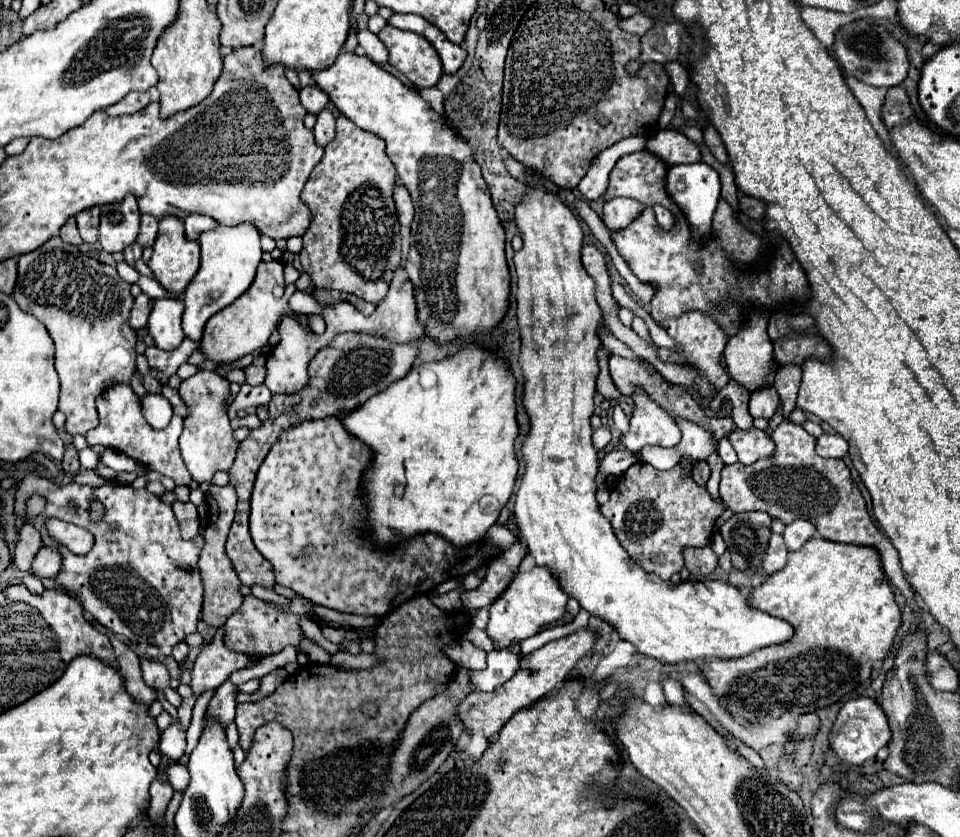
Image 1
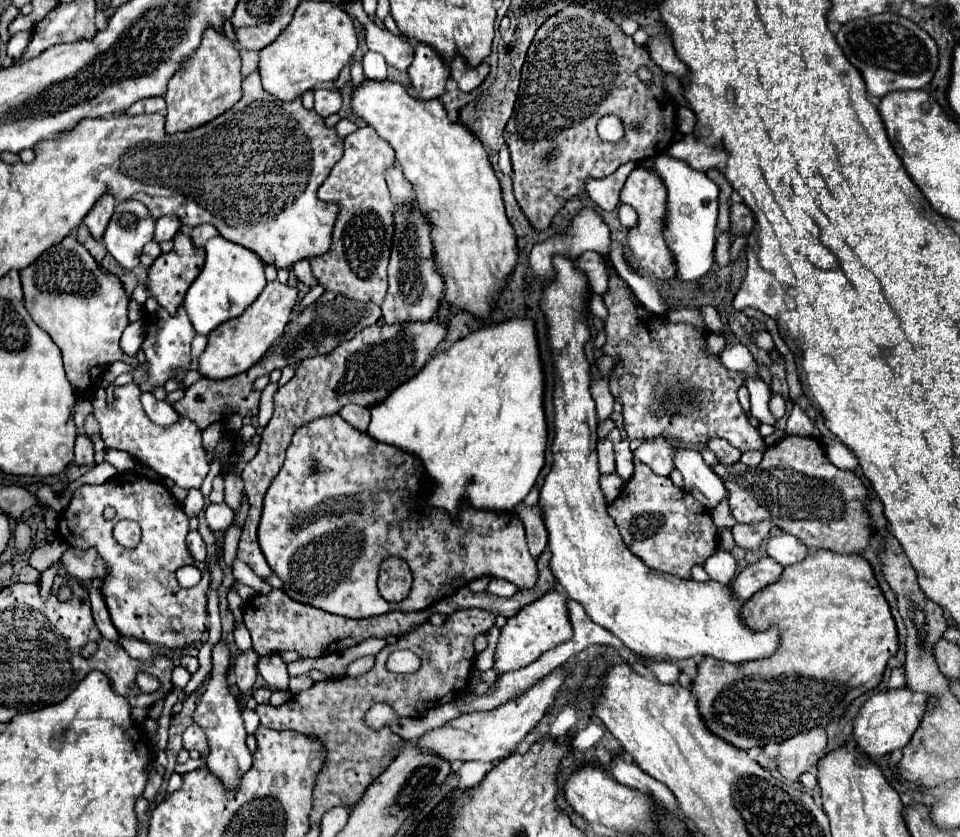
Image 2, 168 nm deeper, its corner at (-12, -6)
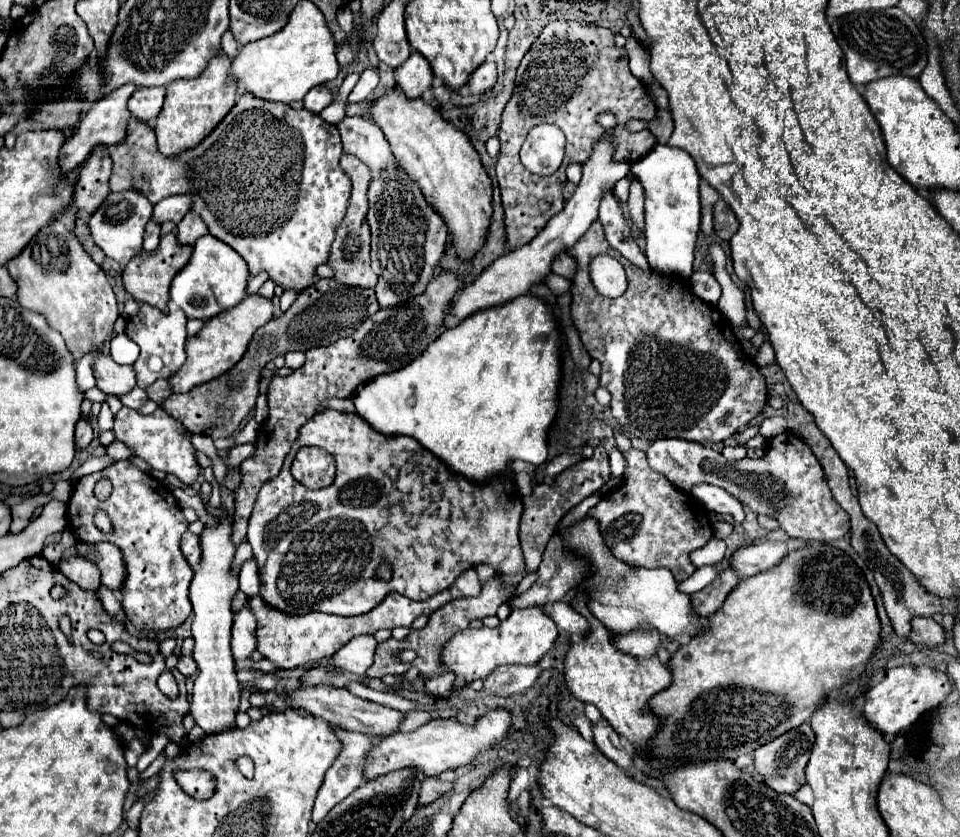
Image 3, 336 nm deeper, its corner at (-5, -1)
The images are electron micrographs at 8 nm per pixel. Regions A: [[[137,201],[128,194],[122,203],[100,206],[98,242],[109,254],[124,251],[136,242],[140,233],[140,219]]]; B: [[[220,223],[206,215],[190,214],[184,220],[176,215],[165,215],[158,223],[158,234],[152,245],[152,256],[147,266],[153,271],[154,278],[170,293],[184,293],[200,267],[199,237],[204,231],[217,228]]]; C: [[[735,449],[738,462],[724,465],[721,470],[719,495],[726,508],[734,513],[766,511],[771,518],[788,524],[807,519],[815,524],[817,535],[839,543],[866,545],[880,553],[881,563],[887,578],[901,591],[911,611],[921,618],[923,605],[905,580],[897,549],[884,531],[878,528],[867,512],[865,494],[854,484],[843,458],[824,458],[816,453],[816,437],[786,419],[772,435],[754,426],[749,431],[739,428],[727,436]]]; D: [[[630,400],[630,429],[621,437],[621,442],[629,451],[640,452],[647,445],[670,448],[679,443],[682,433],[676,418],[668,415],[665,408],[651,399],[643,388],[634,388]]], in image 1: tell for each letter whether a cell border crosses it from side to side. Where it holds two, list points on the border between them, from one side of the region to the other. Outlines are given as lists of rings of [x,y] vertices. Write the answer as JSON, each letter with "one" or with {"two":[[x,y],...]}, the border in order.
{"A":"one","B":{"two":[[184,220],[184,234],[197,242]]},"C":{"two":[[770,436],[774,442],[774,452],[771,457],[759,458],[750,464],[738,462]]},"D":"one"}

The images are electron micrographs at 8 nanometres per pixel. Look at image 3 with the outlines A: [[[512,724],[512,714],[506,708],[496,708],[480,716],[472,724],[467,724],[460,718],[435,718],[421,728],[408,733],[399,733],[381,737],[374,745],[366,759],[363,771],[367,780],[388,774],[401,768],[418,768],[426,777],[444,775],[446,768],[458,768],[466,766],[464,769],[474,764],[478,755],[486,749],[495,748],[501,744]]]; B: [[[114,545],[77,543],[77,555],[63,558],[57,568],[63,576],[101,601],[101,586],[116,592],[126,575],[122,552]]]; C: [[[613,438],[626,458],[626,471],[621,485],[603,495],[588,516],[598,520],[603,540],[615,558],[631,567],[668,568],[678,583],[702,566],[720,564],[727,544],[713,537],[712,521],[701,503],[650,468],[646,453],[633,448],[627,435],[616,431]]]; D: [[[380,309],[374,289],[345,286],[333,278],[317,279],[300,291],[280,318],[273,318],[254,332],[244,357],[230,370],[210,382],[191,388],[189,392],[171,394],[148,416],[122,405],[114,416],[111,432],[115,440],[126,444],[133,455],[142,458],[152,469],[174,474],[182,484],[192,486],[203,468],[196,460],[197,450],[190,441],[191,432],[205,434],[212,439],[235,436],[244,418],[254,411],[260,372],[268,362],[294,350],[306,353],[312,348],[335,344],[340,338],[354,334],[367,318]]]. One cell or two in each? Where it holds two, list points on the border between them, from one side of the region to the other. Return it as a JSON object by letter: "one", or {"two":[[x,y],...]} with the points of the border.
{"A":"one","B":{"two":[[77,555],[89,559],[95,565],[99,571],[101,585]]},"C":{"two":[[713,537],[688,555],[688,559],[697,568]]},"D":{"two":[[159,406],[177,419],[190,432]]}}

